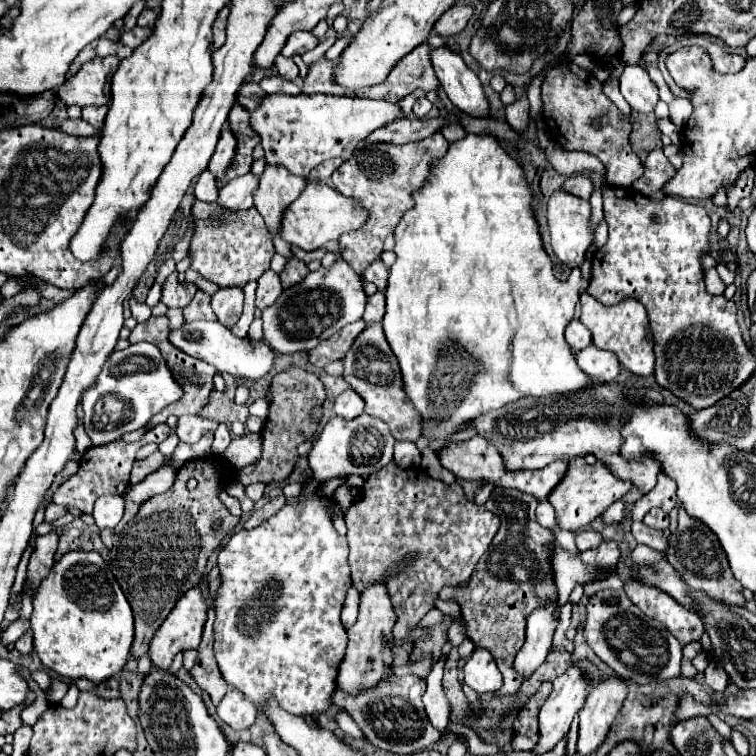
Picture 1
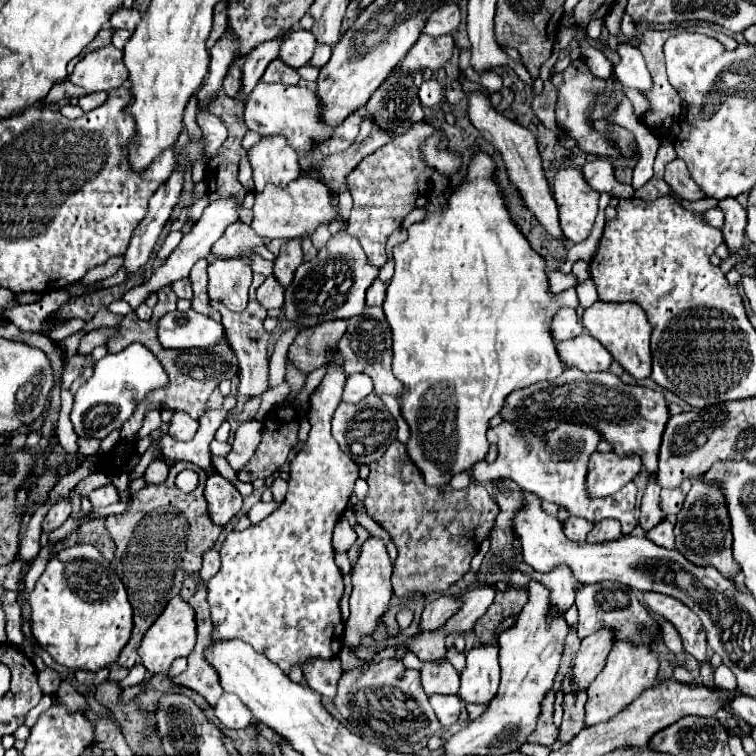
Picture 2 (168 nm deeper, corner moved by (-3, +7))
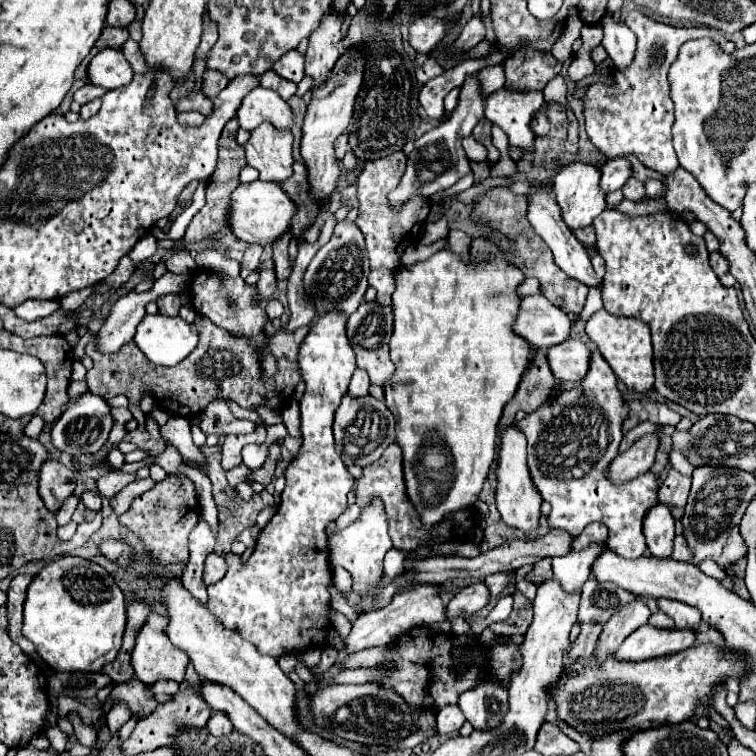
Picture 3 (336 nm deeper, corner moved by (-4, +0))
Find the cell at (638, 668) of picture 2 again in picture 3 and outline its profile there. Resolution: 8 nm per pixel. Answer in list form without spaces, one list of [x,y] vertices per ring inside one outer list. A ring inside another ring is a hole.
[[[642,625],[638,627],[638,631],[632,631],[626,637],[616,655],[618,659],[626,661],[642,661],[678,653],[692,647],[692,643],[696,641],[696,633],[696,629],[660,629],[652,625]]]

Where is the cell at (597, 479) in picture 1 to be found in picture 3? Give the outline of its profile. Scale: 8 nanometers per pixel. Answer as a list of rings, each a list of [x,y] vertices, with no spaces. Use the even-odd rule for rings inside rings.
[[[656,433],[640,437],[630,449],[620,453],[612,461],[608,477],[614,483],[624,483],[638,477],[640,473],[646,473],[654,463],[654,455],[658,447],[660,447],[660,437]]]

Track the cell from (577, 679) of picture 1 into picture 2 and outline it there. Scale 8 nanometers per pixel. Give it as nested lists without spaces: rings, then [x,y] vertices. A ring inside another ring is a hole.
[[[609,630],[595,632],[581,640],[581,648],[577,652],[577,658],[571,670],[571,682],[575,692],[587,690],[593,684],[593,680],[605,666],[611,646],[613,646],[613,634]]]

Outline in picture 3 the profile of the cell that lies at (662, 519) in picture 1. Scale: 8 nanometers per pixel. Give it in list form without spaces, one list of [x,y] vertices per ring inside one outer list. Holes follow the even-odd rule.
[[[670,469],[666,481],[660,487],[662,503],[672,505],[672,507],[684,507],[686,505],[686,497],[690,493],[690,481],[692,479],[688,475],[682,475],[680,471]]]

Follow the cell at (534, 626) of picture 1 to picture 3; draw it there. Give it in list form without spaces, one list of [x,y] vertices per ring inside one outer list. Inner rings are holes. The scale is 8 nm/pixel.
[[[590,543],[586,549],[582,551],[570,551],[564,557],[554,557],[552,559],[552,569],[554,569],[554,577],[562,583],[562,587],[566,587],[566,591],[570,589],[578,589],[584,585],[584,581],[590,577],[592,573],[592,565],[596,561],[596,557],[606,549],[604,543]]]

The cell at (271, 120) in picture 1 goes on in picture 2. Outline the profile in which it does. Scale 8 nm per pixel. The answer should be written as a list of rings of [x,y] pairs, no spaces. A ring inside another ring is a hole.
[[[259,82],[253,88],[253,92],[247,96],[247,102],[245,102],[245,122],[247,122],[249,130],[259,132],[261,136],[279,134],[287,140],[287,144],[297,154],[305,154],[305,156],[311,156],[313,150],[319,148],[319,144],[329,140],[329,138],[343,138],[343,140],[355,142],[365,116],[367,116],[367,110],[363,106],[363,108],[357,108],[351,116],[347,116],[341,124],[337,124],[337,126],[327,124],[323,118],[321,98],[317,96],[315,90],[311,90],[307,86]]]

